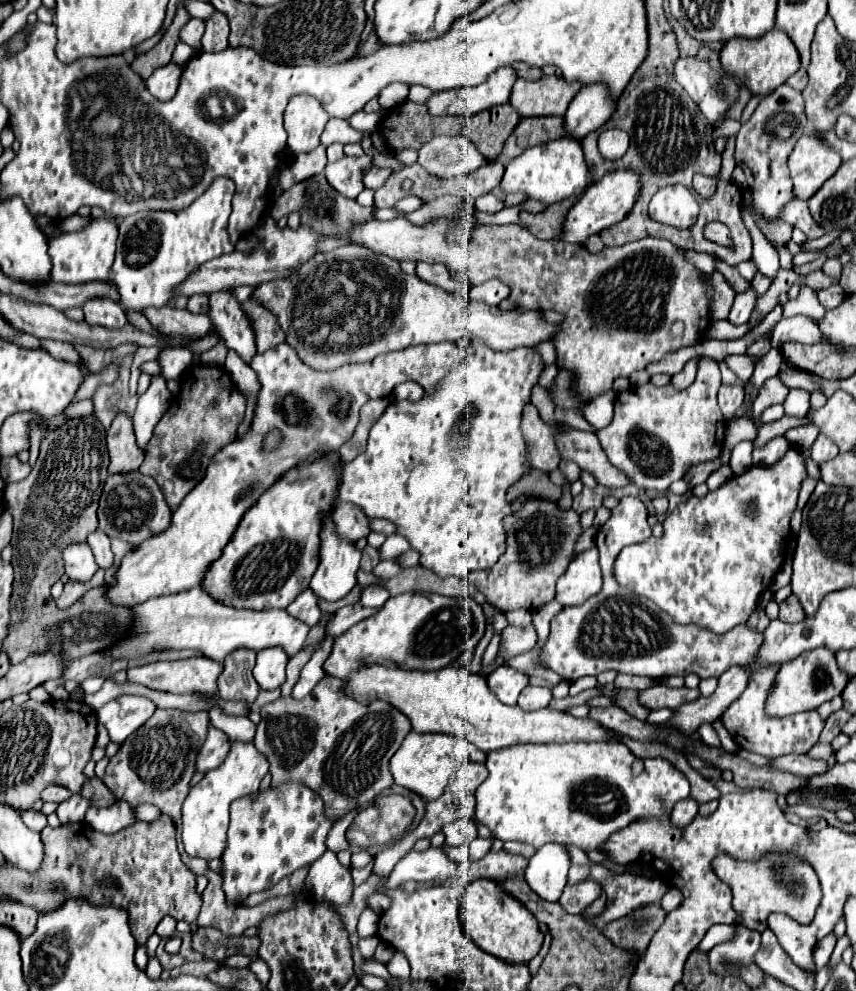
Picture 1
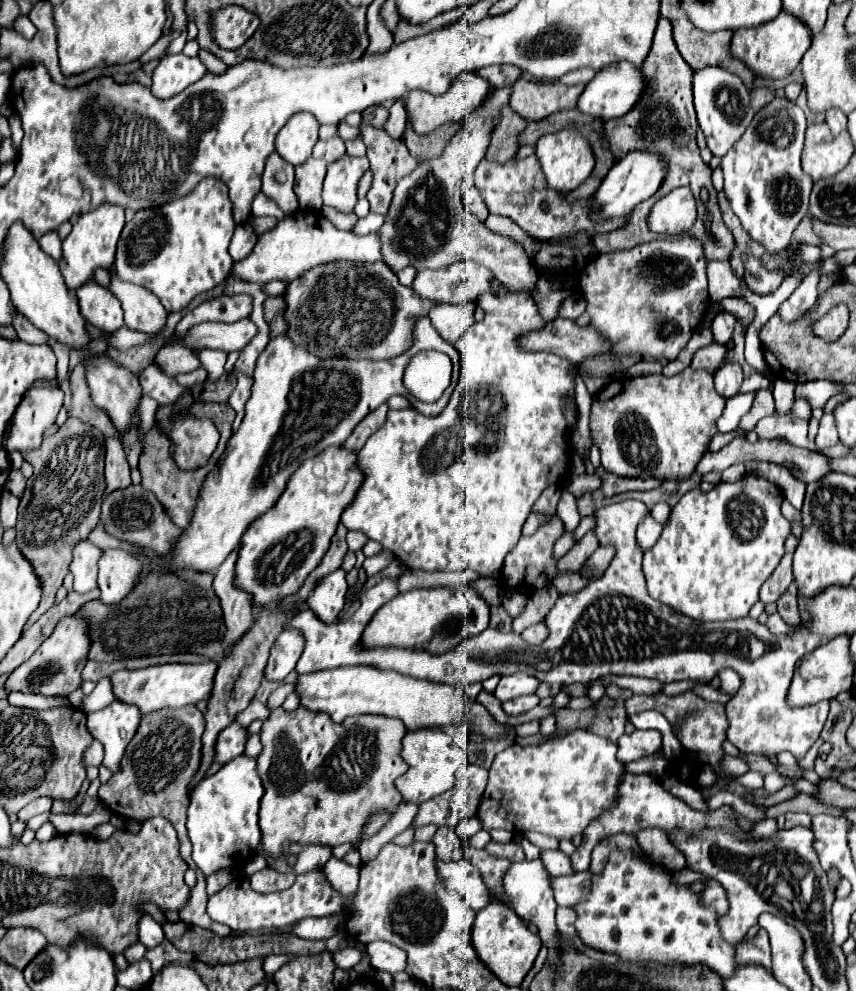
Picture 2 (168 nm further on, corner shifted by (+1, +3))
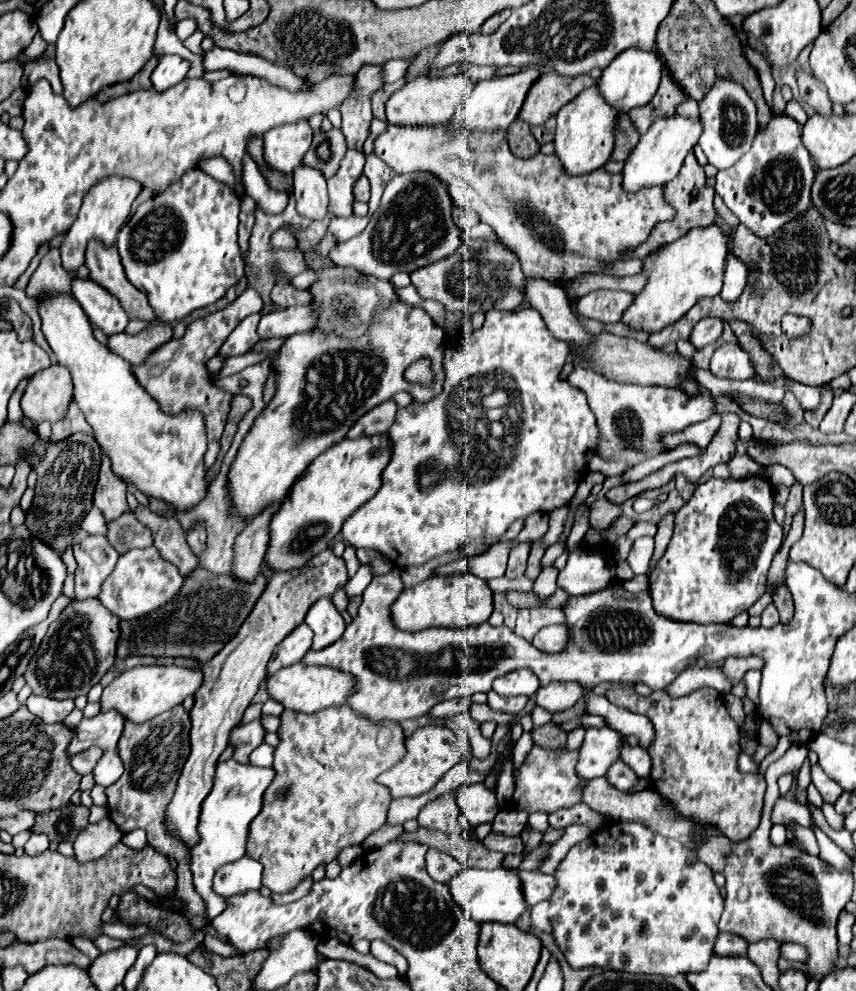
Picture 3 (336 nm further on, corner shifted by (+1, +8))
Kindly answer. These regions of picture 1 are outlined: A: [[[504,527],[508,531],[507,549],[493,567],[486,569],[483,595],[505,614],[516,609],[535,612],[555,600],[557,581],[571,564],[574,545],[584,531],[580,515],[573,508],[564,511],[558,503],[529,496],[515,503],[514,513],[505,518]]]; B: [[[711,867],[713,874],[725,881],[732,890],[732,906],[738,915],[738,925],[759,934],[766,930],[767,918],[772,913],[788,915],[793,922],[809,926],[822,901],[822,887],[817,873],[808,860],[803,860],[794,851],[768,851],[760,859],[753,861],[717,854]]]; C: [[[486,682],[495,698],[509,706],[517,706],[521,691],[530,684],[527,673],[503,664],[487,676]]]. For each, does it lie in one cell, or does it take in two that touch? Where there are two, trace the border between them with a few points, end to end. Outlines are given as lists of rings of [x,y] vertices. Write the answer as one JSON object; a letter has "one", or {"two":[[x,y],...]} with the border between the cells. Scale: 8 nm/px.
{"A":"one","B":"one","C":"one"}

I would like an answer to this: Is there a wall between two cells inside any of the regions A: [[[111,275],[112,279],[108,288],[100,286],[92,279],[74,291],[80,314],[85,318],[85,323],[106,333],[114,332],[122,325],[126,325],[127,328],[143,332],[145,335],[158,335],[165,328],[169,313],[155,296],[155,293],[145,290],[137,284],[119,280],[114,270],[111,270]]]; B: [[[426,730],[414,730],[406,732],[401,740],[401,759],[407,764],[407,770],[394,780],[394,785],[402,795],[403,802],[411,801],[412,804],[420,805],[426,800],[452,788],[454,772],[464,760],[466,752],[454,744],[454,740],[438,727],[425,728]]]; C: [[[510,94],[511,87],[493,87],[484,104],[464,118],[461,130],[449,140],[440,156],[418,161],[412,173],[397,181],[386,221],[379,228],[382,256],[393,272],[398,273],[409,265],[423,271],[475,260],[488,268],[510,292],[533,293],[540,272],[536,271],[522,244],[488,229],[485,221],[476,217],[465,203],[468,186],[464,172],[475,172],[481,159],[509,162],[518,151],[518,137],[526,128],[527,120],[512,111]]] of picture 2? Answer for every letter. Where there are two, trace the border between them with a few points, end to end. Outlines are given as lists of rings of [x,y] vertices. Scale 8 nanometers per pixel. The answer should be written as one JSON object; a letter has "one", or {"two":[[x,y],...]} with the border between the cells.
{"A":{"two":[[109,287],[108,290],[120,302],[124,324]]},"B":"one","C":{"two":[[508,105],[506,104],[500,110],[491,127],[484,152],[485,158]]}}

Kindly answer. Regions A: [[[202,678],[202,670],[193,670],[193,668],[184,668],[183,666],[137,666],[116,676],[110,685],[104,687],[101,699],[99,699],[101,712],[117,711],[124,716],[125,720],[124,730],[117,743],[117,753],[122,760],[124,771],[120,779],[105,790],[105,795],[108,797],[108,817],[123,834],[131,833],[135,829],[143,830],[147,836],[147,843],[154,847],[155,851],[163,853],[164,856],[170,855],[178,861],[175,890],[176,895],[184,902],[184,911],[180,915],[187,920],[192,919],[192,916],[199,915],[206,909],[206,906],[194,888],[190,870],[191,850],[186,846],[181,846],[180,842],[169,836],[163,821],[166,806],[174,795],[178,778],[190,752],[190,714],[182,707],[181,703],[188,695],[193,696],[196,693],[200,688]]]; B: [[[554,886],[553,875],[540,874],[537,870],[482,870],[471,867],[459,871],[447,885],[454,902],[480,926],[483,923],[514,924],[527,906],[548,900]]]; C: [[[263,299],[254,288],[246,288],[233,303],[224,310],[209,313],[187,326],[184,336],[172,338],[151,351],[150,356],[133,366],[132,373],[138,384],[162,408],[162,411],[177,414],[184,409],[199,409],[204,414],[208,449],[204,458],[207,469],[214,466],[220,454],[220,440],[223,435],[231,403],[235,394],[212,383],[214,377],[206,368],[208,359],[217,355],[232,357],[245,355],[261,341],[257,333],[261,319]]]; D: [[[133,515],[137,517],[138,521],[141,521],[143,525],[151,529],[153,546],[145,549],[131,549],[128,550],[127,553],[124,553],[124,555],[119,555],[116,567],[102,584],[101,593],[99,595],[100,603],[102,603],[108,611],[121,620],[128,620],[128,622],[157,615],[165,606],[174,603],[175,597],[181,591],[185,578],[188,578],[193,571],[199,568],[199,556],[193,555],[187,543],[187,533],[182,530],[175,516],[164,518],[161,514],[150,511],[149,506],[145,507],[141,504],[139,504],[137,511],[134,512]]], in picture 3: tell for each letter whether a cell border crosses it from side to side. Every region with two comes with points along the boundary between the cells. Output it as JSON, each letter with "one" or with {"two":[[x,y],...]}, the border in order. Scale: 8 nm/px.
{"A":{"two":[[181,704],[173,706],[147,721],[139,723],[125,722]]},"B":{"two":[[517,870],[516,873],[523,898],[527,905]]},"C":{"two":[[260,313],[255,312],[246,316],[229,333],[221,344],[219,353]]},"D":{"two":[[153,545],[164,558],[177,568],[184,578]]}}

